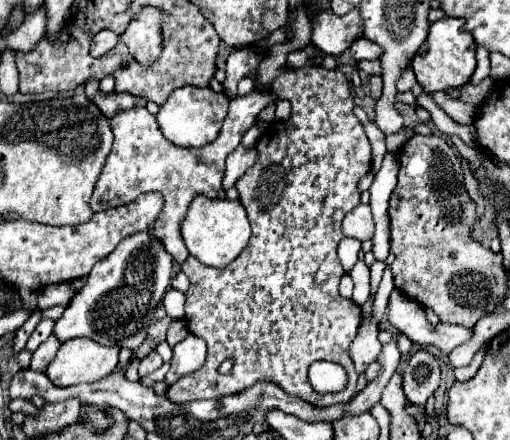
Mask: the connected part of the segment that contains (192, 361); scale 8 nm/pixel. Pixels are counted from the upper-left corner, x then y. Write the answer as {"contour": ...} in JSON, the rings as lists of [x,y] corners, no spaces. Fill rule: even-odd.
{"contour":[[[190,334],[186,340],[174,346],[174,356],[172,356],[172,366],[164,378],[166,384],[174,384],[186,374],[196,372],[206,360],[206,344],[198,336]]]}

